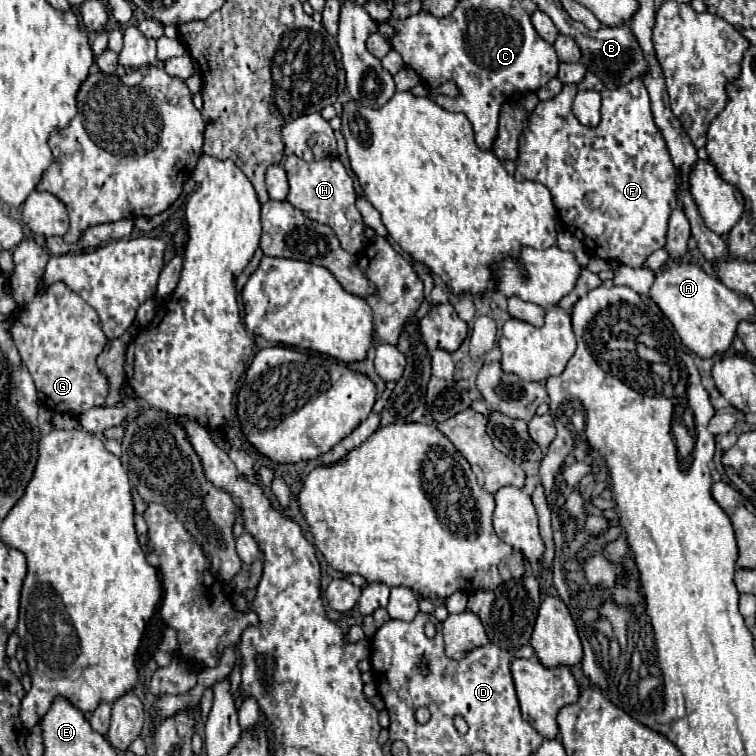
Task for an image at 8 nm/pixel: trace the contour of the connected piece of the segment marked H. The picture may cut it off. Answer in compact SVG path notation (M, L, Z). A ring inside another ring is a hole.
M287 156L285 160L285 172L289 178L289 196L287 202L305 212L309 218L327 224L335 230L337 238L341 240L341 246L349 252L359 252L363 248L363 218L359 210L355 208L355 190L353 190L353 180L347 174L345 166L337 158L325 158L317 162L305 162L299 156Z

